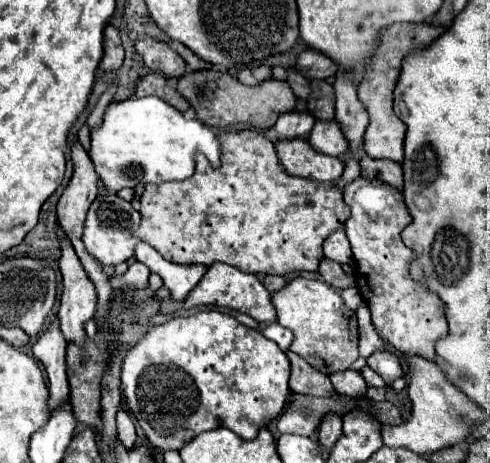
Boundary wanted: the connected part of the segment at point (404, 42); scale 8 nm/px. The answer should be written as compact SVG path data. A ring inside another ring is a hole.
M396 24L396 26L390 26L388 30L384 30L384 34L380 34L380 46L378 46L376 54L372 56L372 66L368 66L364 78L358 86L358 98L370 116L370 124L364 134L364 150L370 158L394 160L394 162L402 164L406 124L392 110L392 94L394 94L396 82L400 78L402 60L404 60L404 56L408 56L414 50L428 48L442 32L444 32L444 28L432 26L432 24Z

